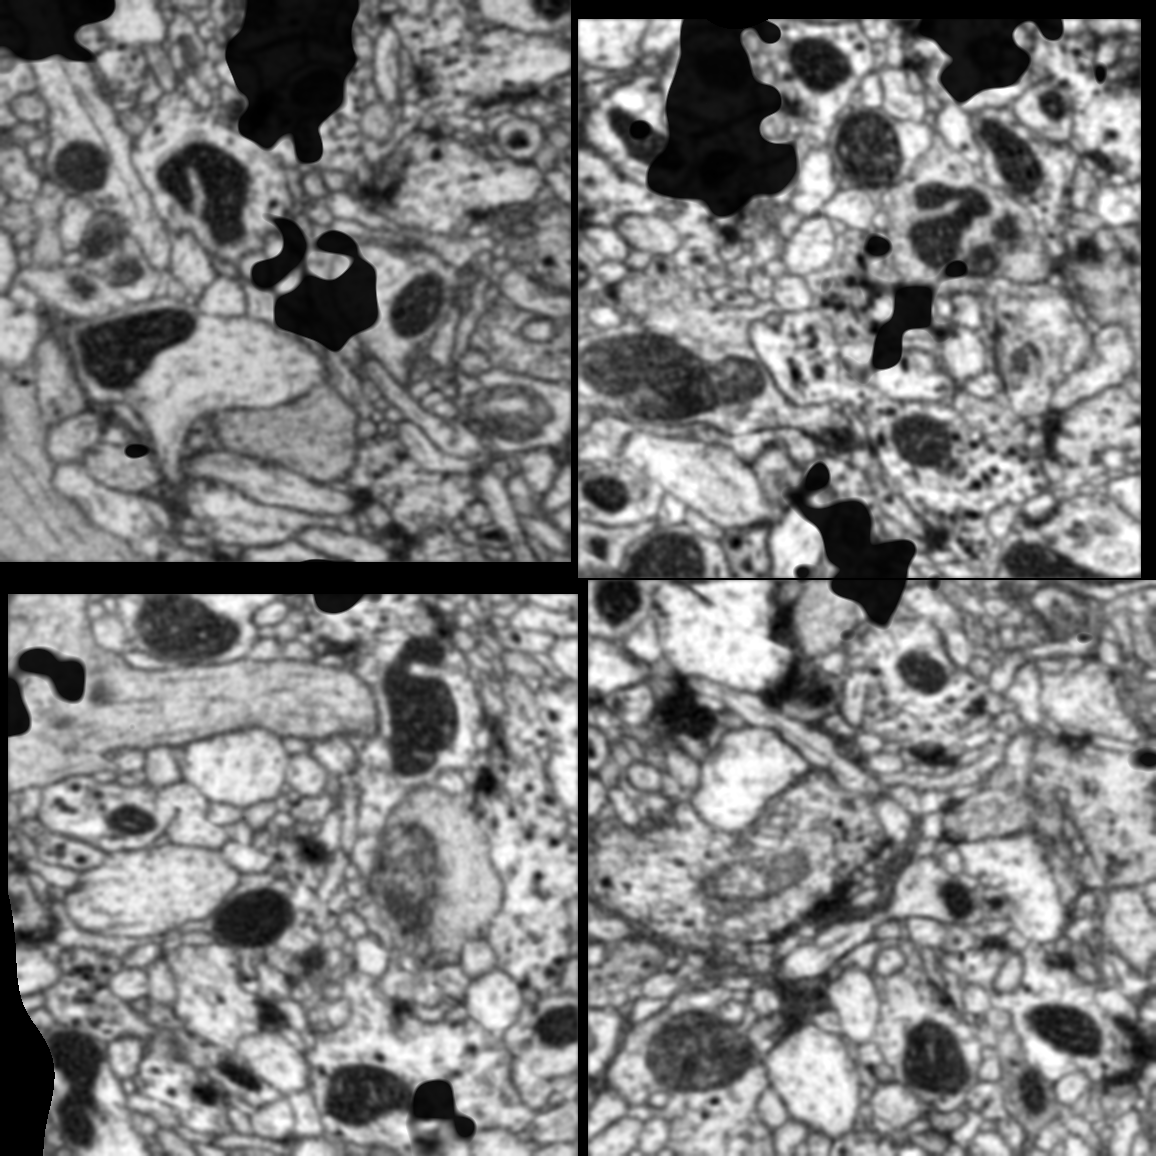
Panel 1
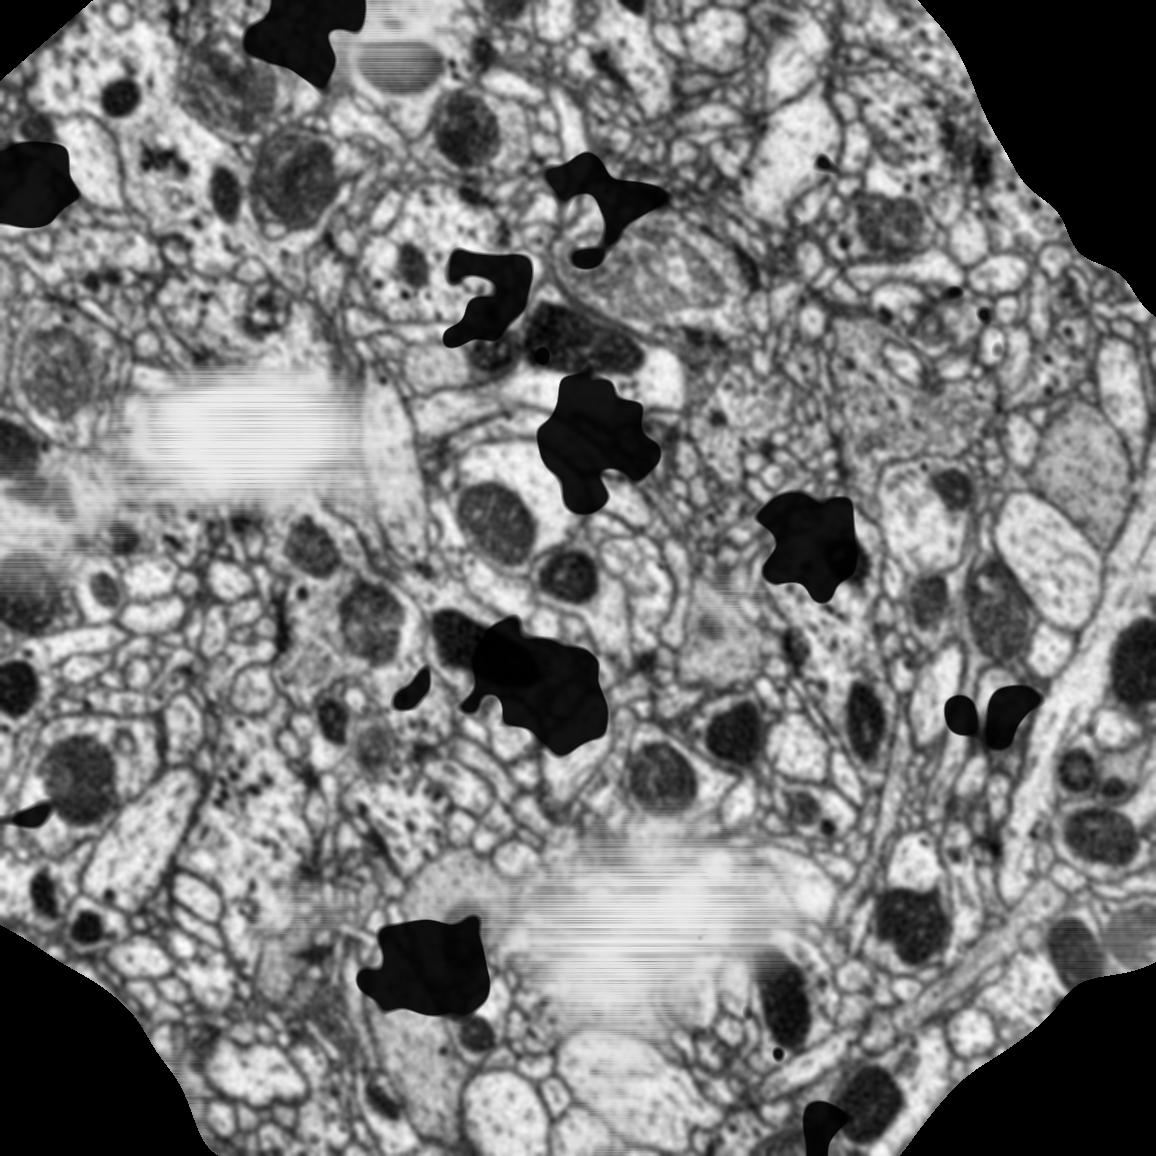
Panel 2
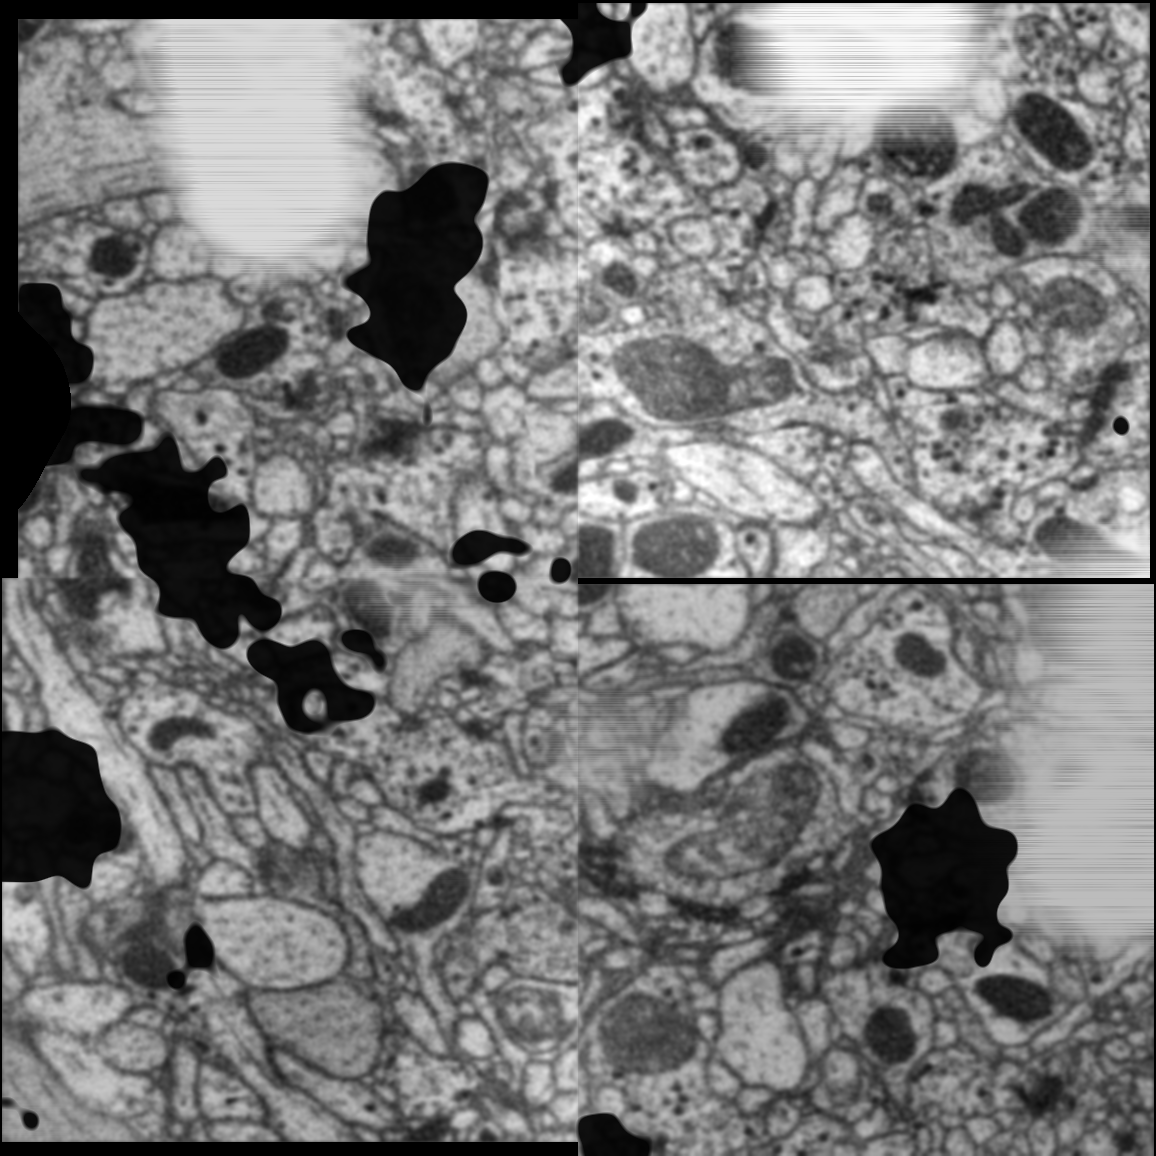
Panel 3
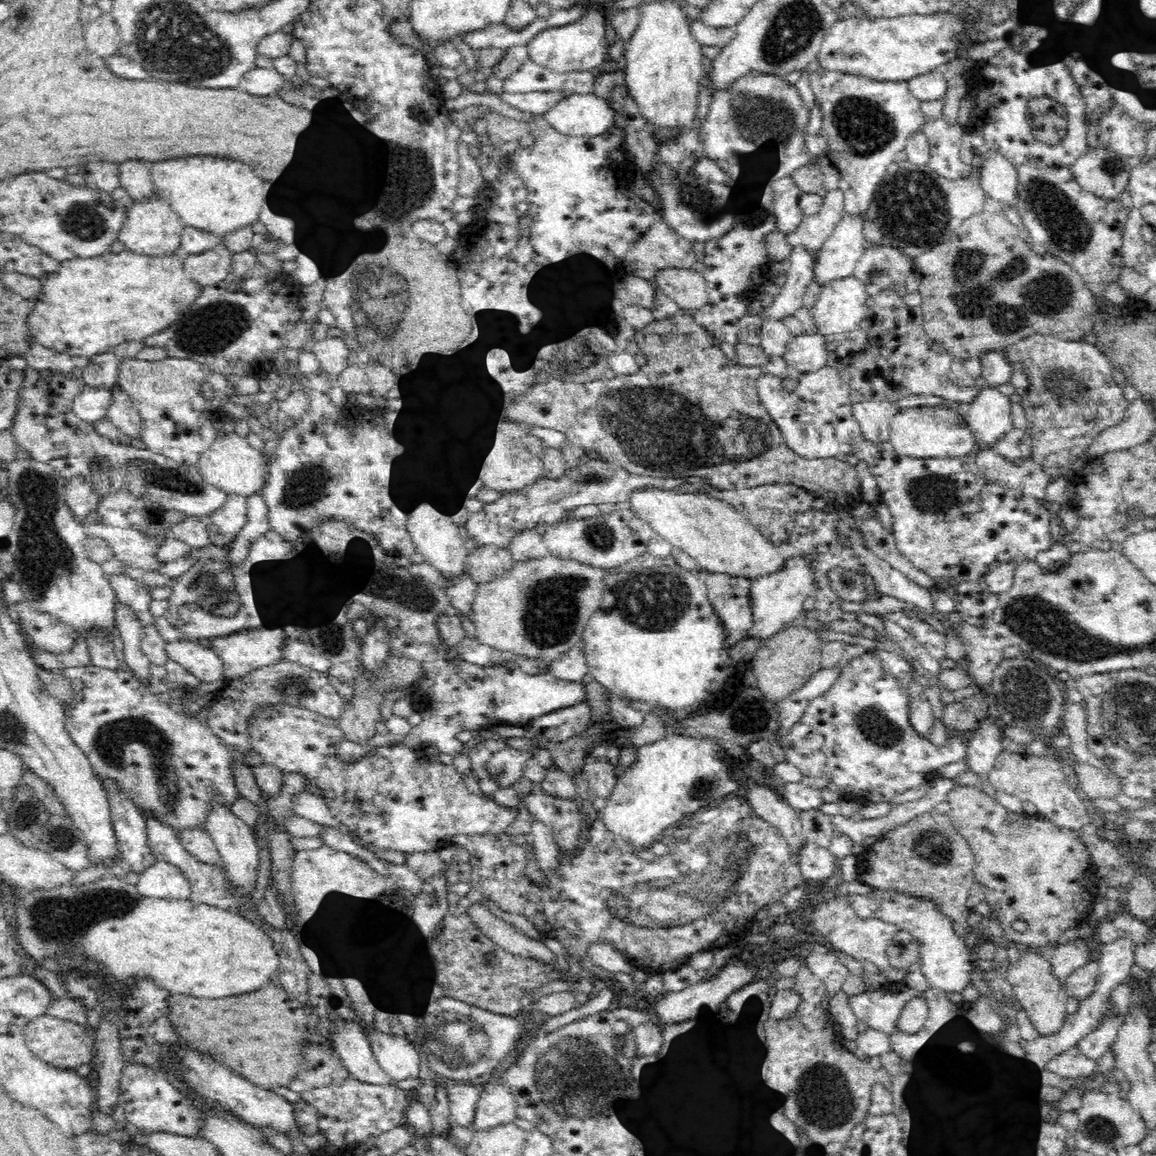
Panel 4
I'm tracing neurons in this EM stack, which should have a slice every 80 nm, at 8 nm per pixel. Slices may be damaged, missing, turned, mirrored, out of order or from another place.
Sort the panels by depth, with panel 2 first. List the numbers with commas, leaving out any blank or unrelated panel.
2, 3, 4, 1

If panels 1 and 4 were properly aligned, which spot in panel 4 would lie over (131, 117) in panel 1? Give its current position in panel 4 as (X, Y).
(61, 683)

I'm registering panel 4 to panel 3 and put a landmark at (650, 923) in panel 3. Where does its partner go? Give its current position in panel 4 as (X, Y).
(591, 968)

